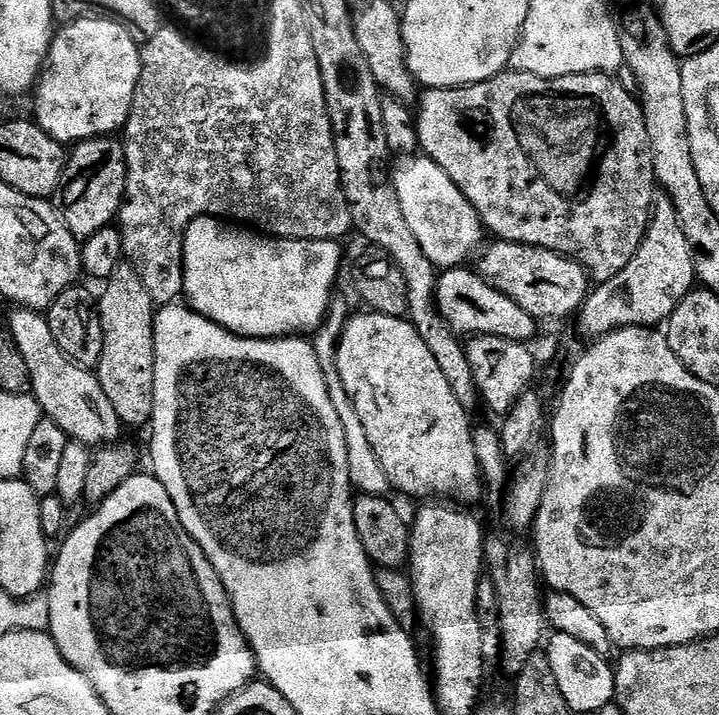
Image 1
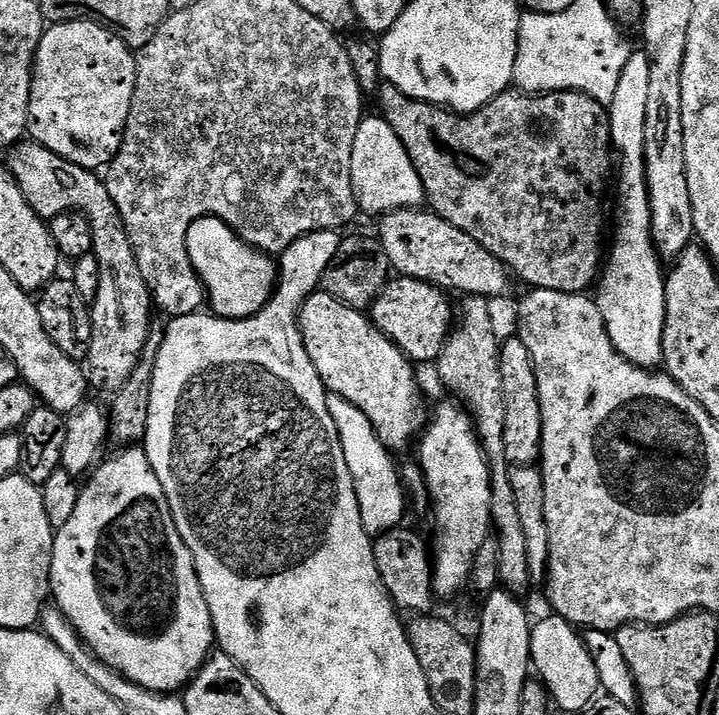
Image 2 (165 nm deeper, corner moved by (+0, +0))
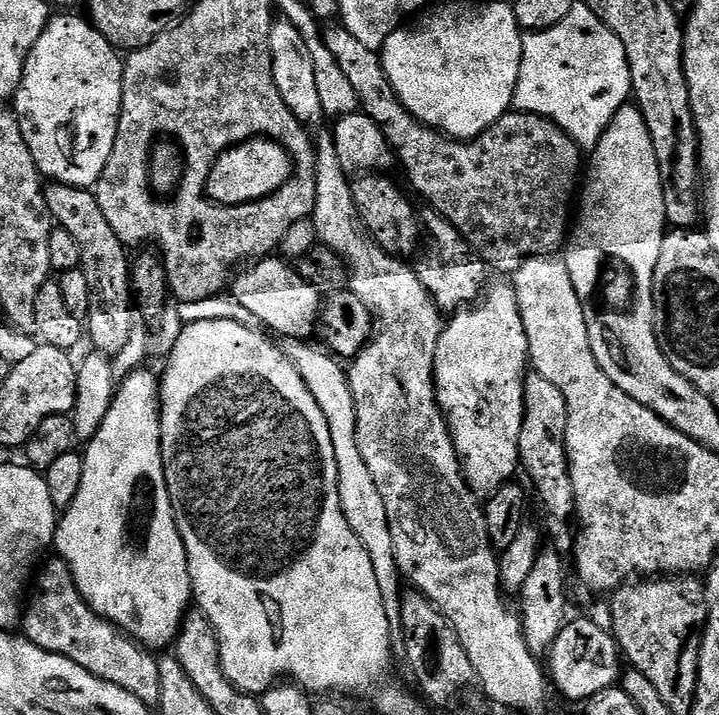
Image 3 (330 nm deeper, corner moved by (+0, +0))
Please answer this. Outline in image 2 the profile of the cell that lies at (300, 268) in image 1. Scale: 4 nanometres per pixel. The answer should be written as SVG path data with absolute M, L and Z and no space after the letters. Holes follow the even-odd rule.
M203 216L190 226L186 234L186 250L197 276L204 284L207 303L210 308L212 304L211 311L215 315L225 320L244 320L261 312L271 300L278 283L277 261L269 253L251 248L230 225L222 223L216 216Z

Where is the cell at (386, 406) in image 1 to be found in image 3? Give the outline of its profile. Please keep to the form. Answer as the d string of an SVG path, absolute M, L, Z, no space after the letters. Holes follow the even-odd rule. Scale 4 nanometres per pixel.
M261 258L251 266L245 267L248 269L244 273L241 271L231 281L230 295L242 306L246 306L246 310L250 310L257 325L265 324L260 326L269 333L277 332L278 335L289 336L292 340L307 341L304 339L315 328L317 331L318 321L322 316L322 294L309 280L302 279L299 271L293 265L292 268L288 265L291 263L287 259L276 259Z

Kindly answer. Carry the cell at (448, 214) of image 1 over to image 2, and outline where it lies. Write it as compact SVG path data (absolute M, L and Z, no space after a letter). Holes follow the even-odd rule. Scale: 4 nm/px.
M379 114L365 115L363 122L358 126L358 134L354 134L354 154L348 158L347 164L350 166L350 178L354 186L356 203L361 213L383 214L398 208L418 208L425 203L424 182L418 174L406 146L402 146L398 134L394 134L394 130L390 130L390 126L384 121L383 116Z

